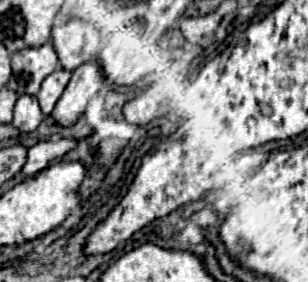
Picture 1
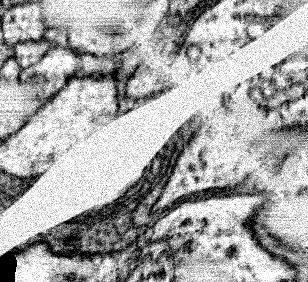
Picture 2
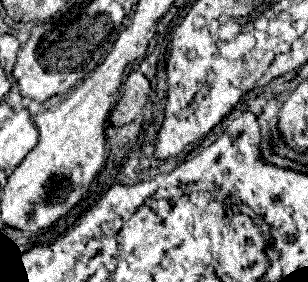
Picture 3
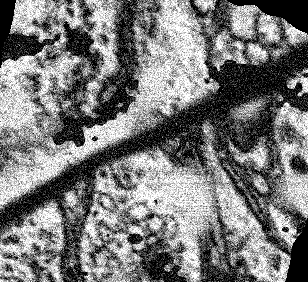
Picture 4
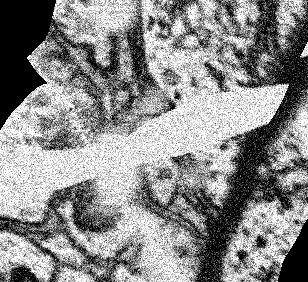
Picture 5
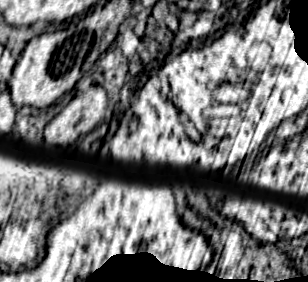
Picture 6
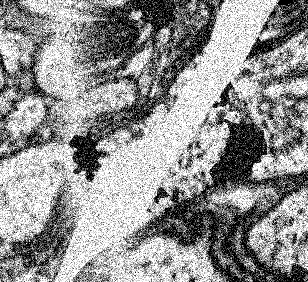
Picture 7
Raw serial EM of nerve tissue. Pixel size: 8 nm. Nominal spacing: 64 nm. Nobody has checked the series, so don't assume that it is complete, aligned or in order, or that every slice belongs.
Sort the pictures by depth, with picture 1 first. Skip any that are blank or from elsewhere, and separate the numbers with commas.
1, 6, 7, 2, 5, 4, 3

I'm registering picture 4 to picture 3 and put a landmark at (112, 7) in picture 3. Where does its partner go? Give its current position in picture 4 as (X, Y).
(248, 153)

